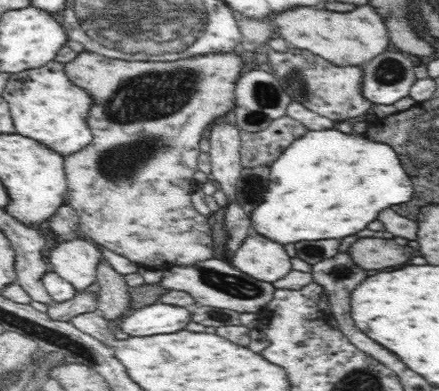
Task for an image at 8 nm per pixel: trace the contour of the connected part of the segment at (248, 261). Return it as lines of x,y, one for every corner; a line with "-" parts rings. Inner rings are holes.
252,233
238,247
238,252
232,255
230,263
235,269
240,270
250,277
273,284
274,281
282,279
284,275
288,275
293,270
290,260
291,258
281,243
274,243
274,241
267,239
263,235

